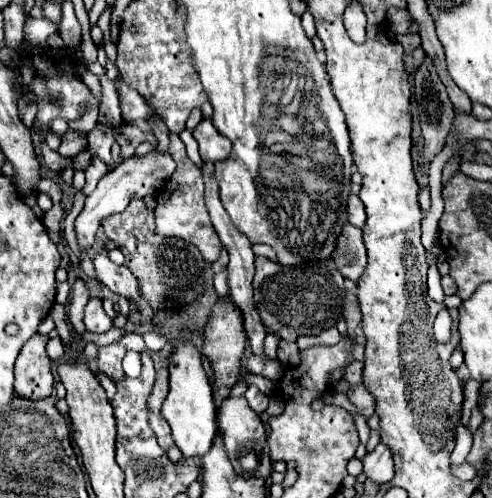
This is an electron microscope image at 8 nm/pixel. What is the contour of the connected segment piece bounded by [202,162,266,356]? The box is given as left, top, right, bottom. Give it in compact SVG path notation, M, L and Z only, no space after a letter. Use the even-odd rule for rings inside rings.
M206 162L202 166L202 176L204 176L204 184L206 184L206 194L204 194L204 200L206 200L206 208L210 212L210 220L214 224L214 230L216 234L220 236L222 244L228 248L230 252L230 262L228 262L228 286L230 286L230 296L232 296L233 302L241 310L244 318L244 328L246 328L246 334L248 334L248 342L250 342L250 348L254 354L262 354L262 348L264 348L264 338L266 338L266 330L260 322L260 316L255 308L253 299L253 278L254 278L254 252L252 252L252 244L248 240L244 240L244 236L232 226L220 198L218 198L218 182L212 178L212 170L214 170L214 164L212 162Z

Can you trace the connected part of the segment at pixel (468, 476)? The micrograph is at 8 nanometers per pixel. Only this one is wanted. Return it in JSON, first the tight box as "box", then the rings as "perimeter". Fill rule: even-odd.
{"box":[450,462,476,481],"perimeter":[[[467,462],[461,465],[451,465],[450,468],[454,476],[465,481],[472,480],[476,475],[475,469]]]}

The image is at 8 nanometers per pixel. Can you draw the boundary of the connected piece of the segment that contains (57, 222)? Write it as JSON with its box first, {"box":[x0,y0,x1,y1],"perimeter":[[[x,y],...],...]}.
{"box":[42,206,62,244],"perimeter":[[[52,206],[46,214],[44,214],[44,218],[42,218],[42,222],[44,222],[44,228],[46,228],[46,232],[48,232],[48,236],[52,238],[52,242],[54,244],[60,244],[62,242],[62,236],[60,236],[60,232],[62,232],[62,208],[60,206]]]}

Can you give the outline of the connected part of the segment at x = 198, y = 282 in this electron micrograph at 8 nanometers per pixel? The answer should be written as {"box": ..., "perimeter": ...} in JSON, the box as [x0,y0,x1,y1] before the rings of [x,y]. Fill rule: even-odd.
{"box":[102,198,212,314],"perimeter":[[[134,198],[124,212],[104,218],[102,228],[108,240],[116,242],[126,256],[126,268],[138,278],[142,296],[154,310],[170,310],[172,314],[178,314],[186,306],[200,302],[206,292],[206,278],[212,274],[210,262],[200,258],[200,250],[186,244],[182,238],[162,238],[156,234],[154,212],[146,208],[142,198]]]}

